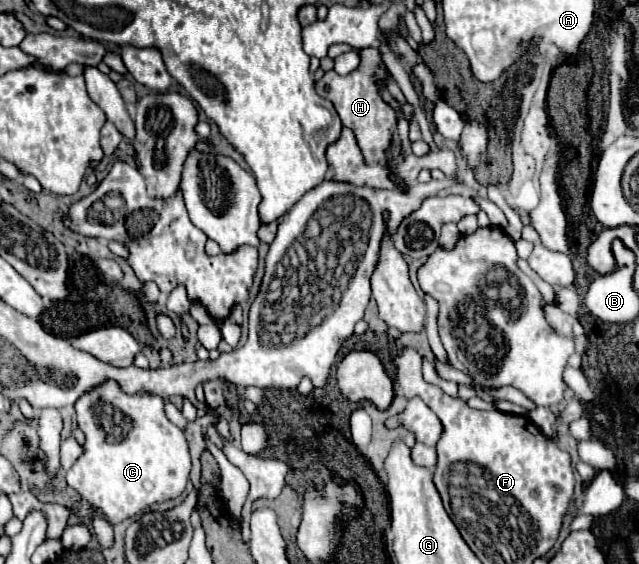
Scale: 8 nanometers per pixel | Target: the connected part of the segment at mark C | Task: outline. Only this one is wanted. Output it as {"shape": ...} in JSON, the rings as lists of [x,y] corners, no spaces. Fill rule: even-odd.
{"shape":[[[103,382],[95,386],[93,390],[85,392],[77,402],[77,424],[85,434],[85,452],[77,458],[75,466],[69,468],[67,472],[67,484],[79,492],[85,500],[89,500],[97,510],[103,512],[103,516],[111,524],[119,524],[125,518],[135,516],[143,508],[157,504],[157,502],[167,502],[183,494],[187,482],[189,482],[189,472],[191,472],[191,456],[189,456],[189,444],[181,428],[177,428],[169,418],[165,416],[165,400],[153,394],[125,394],[117,382]],[[109,412],[121,412],[125,418],[131,420],[131,428],[123,430],[119,428],[119,436],[109,430],[109,422],[105,416]]]}

